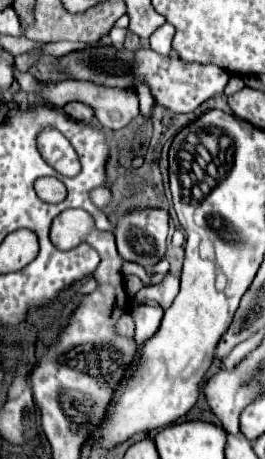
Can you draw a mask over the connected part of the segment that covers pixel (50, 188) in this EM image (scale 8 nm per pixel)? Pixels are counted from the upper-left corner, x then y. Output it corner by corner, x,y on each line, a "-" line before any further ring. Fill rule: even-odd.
40,177
34,183
34,189
42,201
48,201
48,203
64,201
64,183
58,181
56,177

